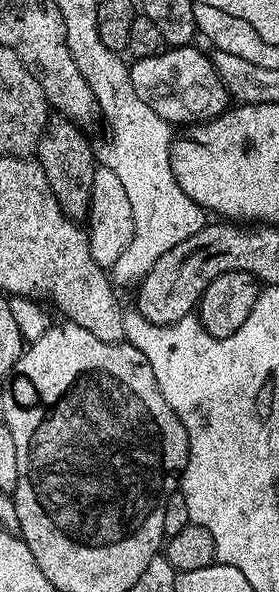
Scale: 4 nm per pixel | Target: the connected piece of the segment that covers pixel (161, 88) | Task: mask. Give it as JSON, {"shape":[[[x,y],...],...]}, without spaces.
{"shape":[[[196,46],[169,47],[157,55],[134,58],[129,68],[131,82],[135,87],[135,94],[147,103],[148,108],[163,117],[170,125],[196,125],[210,119],[216,119],[230,106],[231,96],[226,91],[219,73],[213,67],[213,60],[208,54],[196,51]]]}

